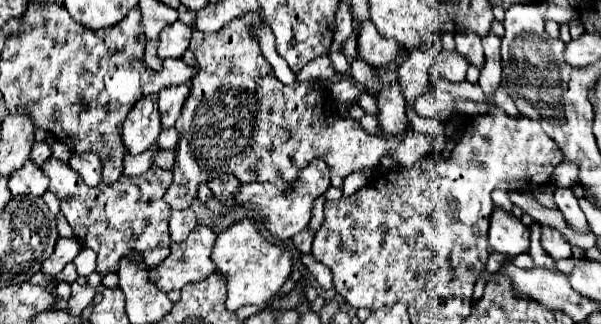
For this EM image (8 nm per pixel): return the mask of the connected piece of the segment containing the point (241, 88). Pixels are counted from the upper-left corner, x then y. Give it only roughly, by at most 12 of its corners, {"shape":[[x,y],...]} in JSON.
{"shape":[[241,16],[193,30],[201,72],[175,124],[165,202],[233,174],[289,192],[331,184],[431,136],[367,134],[309,82],[287,90]]}

